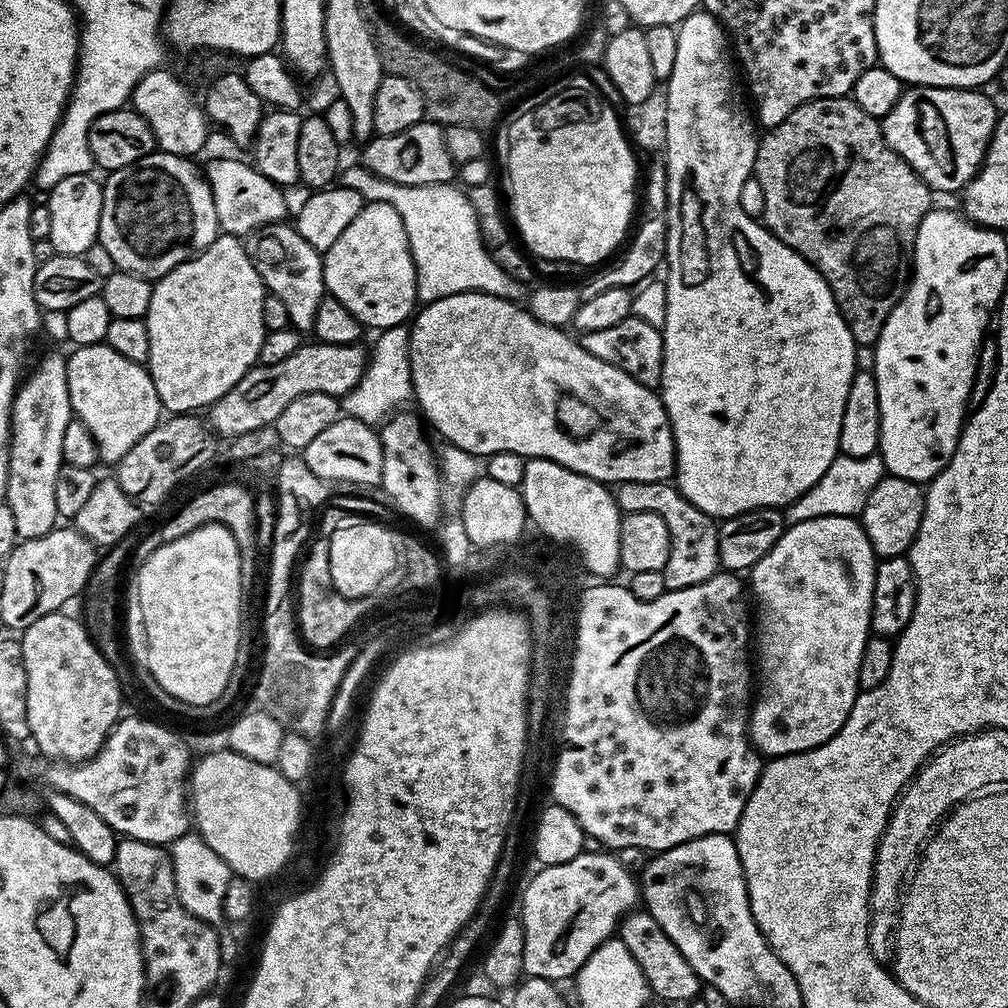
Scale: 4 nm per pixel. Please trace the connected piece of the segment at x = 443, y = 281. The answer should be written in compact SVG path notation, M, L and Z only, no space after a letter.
M355 167L343 169L343 187L358 190L365 201L386 202L394 206L398 214L402 214L416 263L416 295L421 301L446 298L455 292L488 292L513 302L523 301L529 295L529 285L506 275L502 266L498 266L495 255L484 247L474 206L470 206L467 191L463 187L450 183L411 188L389 180L379 180L364 167Z

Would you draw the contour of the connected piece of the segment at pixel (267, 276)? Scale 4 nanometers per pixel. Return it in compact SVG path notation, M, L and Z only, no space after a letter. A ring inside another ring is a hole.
M291 223L267 224L249 232L244 240L244 249L258 270L260 281L271 295L286 306L288 323L302 334L311 333L314 314L318 314L318 302L326 294L324 287L324 257Z

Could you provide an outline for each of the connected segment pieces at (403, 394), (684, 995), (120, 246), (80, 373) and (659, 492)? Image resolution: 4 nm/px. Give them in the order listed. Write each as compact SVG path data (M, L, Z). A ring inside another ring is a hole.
M405 325L383 329L370 350L367 370L358 386L341 399L341 409L347 416L375 425L397 411L412 396L412 375L409 364L409 334Z
M636 910L624 917L618 929L618 938L630 950L634 962L642 970L642 974L648 983L648 991L653 997L660 1000L669 1000L672 1004L684 1004L697 999L702 992L702 982L698 974L686 962L682 950L670 942L666 930L658 926L658 922L646 910Z
M157 150L122 170L107 173L108 181L105 179L102 184L104 197L98 242L106 246L119 271L133 272L155 282L182 262L205 252L216 241L220 223L214 210L212 191L201 169L199 172L192 163L189 157Z
M109 344L76 348L68 361L68 393L75 419L90 430L96 443L96 454L109 466L119 464L130 450L162 419L158 390L154 390L152 375L145 365L122 358Z
M662 480L626 482L615 489L614 495L621 513L649 512L658 514L658 518L666 522L666 530L670 530L670 558L666 558L663 574L668 591L698 586L721 571L718 558L720 530L717 521L688 501L675 483Z

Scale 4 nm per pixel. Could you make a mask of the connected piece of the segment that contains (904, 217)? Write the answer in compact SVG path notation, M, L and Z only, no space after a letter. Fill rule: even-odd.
M827 96L821 100L806 102L802 106L798 106L798 110L791 112L782 122L778 122L778 126L767 129L759 137L756 146L754 179L758 182L758 186L762 186L762 198L764 199L762 223L764 227L769 232L773 232L783 244L790 246L790 250L794 250L799 256L806 258L806 262L810 262L810 266L814 266L814 270L818 270L818 274L822 274L822 278L830 286L830 290L834 294L834 302L857 344L875 345L876 339L882 334L882 326L886 326L886 318L890 318L894 306L898 306L898 302L908 288L912 270L912 251L916 245L918 226L922 222L922 218L926 218L926 214L934 207L934 201L932 201L934 193L928 183L889 146L880 129L880 120L866 114L866 110L862 110L862 106L858 106L855 100L848 96Z

